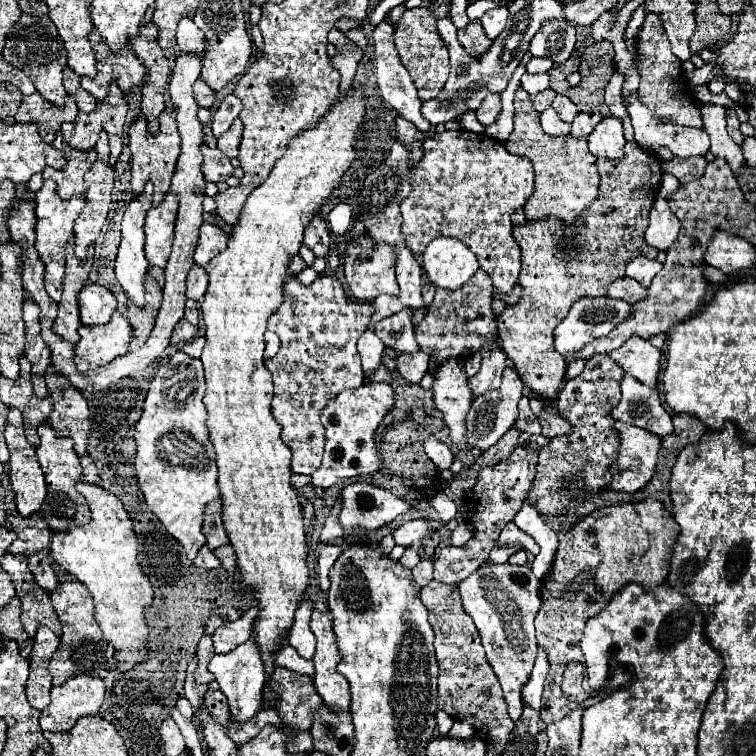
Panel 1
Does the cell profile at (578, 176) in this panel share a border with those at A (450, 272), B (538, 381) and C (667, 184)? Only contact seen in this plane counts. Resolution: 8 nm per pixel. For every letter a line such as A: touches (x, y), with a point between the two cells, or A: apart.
A: apart
B: touches (582, 211)
C: apart

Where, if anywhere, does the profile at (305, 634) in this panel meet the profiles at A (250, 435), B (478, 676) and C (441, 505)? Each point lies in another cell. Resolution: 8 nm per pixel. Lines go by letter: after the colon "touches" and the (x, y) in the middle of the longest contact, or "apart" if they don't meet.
A: touches (292, 621)
B: apart
C: apart

